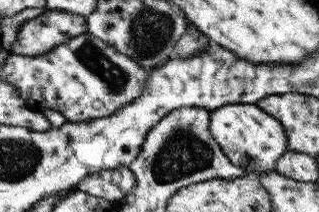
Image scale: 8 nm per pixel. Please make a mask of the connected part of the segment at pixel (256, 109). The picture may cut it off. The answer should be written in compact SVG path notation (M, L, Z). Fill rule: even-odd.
M227 104L212 112L213 140L234 165L244 168L249 176L276 171L277 161L286 153L284 126L258 104Z

